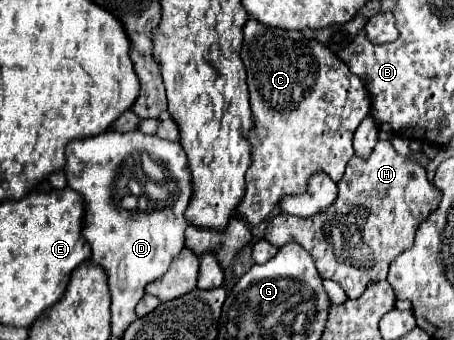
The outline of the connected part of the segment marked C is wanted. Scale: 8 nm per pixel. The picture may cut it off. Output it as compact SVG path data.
M248 19L244 25L242 61L248 73L250 109L256 129L252 131L252 165L246 173L246 195L240 201L238 213L248 217L250 225L264 221L284 195L300 195L306 189L306 181L314 171L324 171L332 181L340 181L344 167L354 155L352 137L360 121L368 115L368 95L360 77L352 75L348 67L316 39L304 37L302 31L276 29Z

